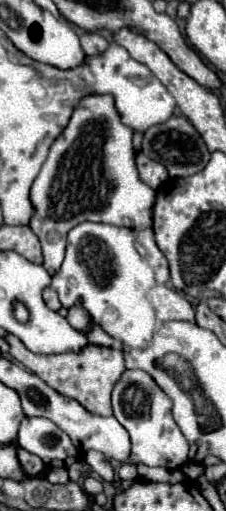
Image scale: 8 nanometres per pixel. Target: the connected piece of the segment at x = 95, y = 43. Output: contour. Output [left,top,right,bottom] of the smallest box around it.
[81,32,109,56]

